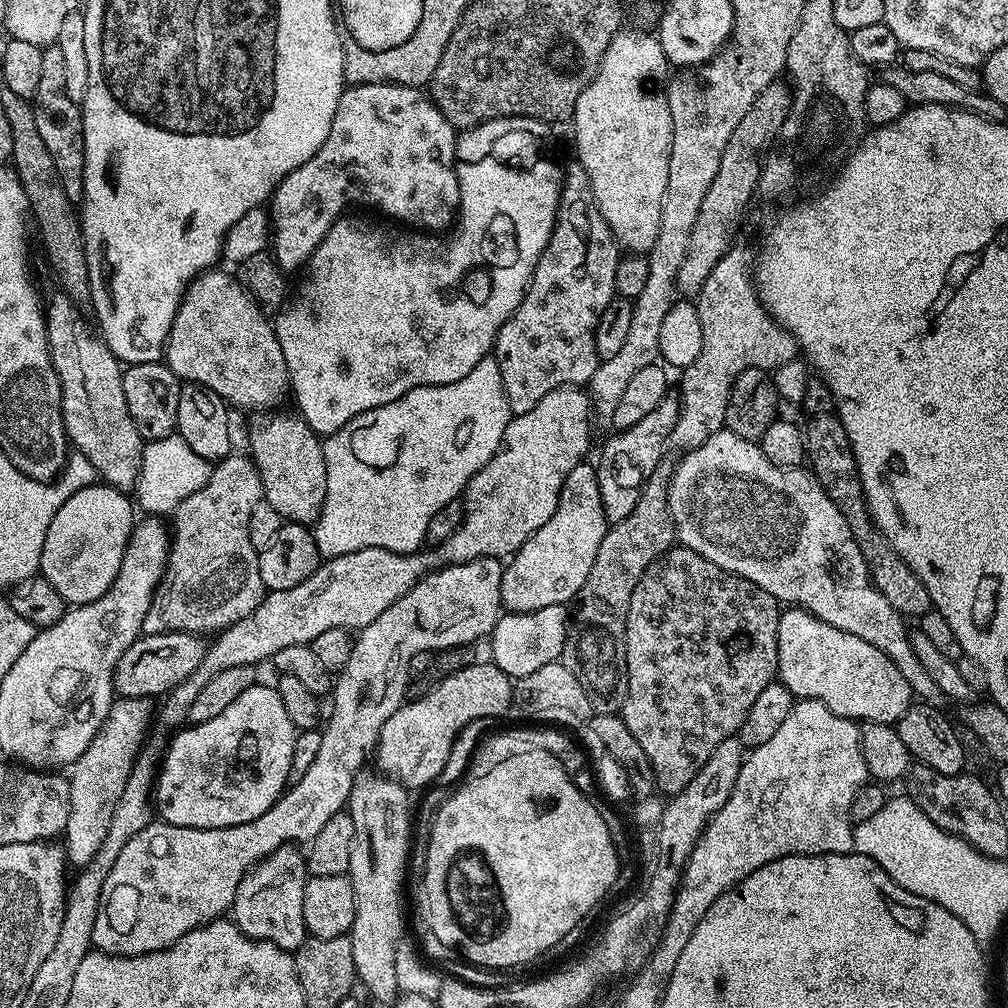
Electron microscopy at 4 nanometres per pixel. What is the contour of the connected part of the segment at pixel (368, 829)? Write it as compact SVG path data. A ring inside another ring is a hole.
M364 770L359 773L350 790L346 811L354 818L354 846L350 850L350 866L347 877L354 886L354 910L356 917L352 923L352 953L354 970L359 987L368 991L367 999L376 1004L395 1005L400 988L398 973L394 970L394 954L398 942L405 939L404 932L404 871L408 868L408 847L412 844L412 812L408 809L409 789L391 780L379 771Z

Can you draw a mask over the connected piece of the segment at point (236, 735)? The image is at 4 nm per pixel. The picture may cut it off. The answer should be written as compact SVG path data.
M263 682L252 684L250 690L242 690L242 694L238 694L238 698L234 698L234 702L230 702L230 706L226 706L226 710L218 714L218 718L210 718L201 724L181 727L171 737L156 778L154 808L159 819L165 824L190 826L191 828L225 828L226 826L238 826L242 822L254 822L254 818L258 818L258 814L266 814L266 810L270 810L270 806L274 806L277 798L289 787L288 775L290 774L290 762L294 758L294 742L297 735L298 729L290 722L290 714L286 714L286 706L282 706L282 698L278 698L275 687L268 685L267 688Z

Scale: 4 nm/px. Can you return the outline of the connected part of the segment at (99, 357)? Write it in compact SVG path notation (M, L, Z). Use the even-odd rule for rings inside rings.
M57 294L46 304L48 321L48 349L52 355L52 365L60 376L62 390L62 418L64 429L68 435L68 443L75 451L80 452L94 466L97 477L111 488L128 494L136 487L139 471L142 470L143 452L146 441L138 434L138 426L134 426L134 418L130 418L130 410L126 406L126 394L122 390L121 361L109 350L108 345L94 331L93 325L84 321L85 313L77 308L68 296Z

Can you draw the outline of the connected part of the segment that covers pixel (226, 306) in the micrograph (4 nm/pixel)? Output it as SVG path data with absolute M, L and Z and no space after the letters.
M205 270L188 284L174 314L168 341L164 343L163 363L180 381L201 384L214 390L214 394L221 396L224 403L233 409L249 408L252 414L279 409L283 405L280 403L284 395L289 395L290 385L286 358L282 358L282 346L278 346L273 321L265 315L251 293L243 288L231 271L216 271Z

